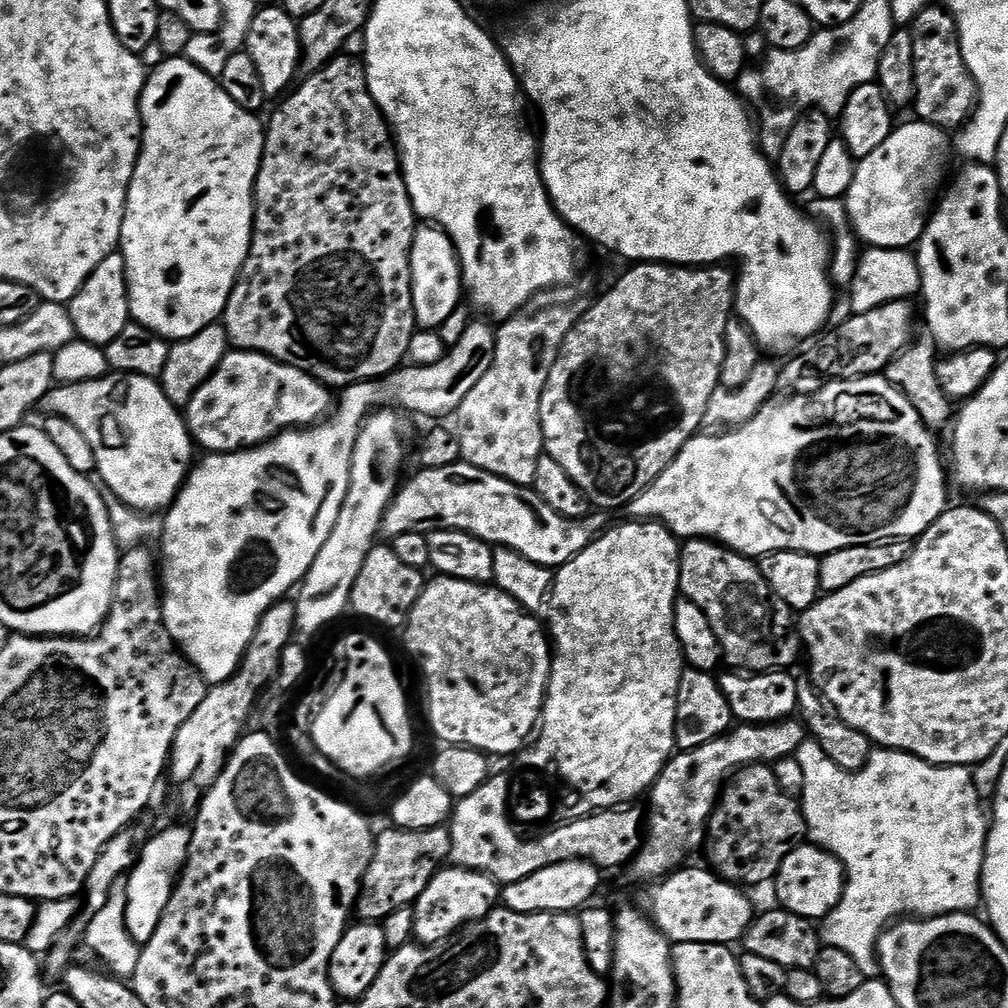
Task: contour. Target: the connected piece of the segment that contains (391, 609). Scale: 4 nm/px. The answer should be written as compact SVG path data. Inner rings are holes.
M377 546L366 554L366 562L362 562L362 570L354 582L354 590L350 601L351 611L373 620L376 624L385 624L388 628L399 629L408 623L408 615L418 602L420 591L426 583L425 573L414 566L406 566L406 562L398 559L398 554L390 546Z

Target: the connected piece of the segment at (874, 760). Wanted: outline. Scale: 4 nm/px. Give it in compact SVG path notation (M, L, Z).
M811 738L805 739L795 757L802 762L806 777L802 807L808 823L807 839L837 856L846 877L840 904L822 921L820 939L827 947L850 954L864 977L877 975L880 936L894 918L948 916L951 912L971 913L981 907L980 875L990 820L986 808L980 805L971 767L928 764L909 752L877 747L862 770L847 772L834 766L826 758L826 750Z

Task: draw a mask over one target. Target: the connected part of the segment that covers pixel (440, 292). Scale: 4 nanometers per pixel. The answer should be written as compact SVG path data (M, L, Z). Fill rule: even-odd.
M431 222L421 223L417 227L410 250L410 274L417 329L440 329L442 322L446 322L446 318L450 318L450 314L461 307L465 295L464 278L460 274L460 255L456 253L454 242L443 228Z

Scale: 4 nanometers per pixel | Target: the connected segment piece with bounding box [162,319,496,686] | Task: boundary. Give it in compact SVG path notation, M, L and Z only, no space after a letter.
M473 319L468 323L466 334L462 334L462 338L458 338L458 342L445 351L442 362L434 362L434 366L422 366L421 368L401 366L388 376L380 377L379 380L364 380L361 384L350 384L339 393L338 403L327 418L307 428L293 428L282 432L266 443L255 448L245 448L242 452L213 452L205 455L203 457L205 460L201 464L199 461L189 471L188 479L180 487L180 493L176 495L172 507L167 509L166 515L163 517L162 603L166 630L170 630L170 638L175 642L176 647L184 653L185 658L202 673L205 682L210 686L226 682L226 678L230 678L239 670L250 638L254 638L254 630L258 630L258 622L262 618L262 614L266 614L266 610L271 604L285 599L303 581L314 558L318 558L318 550L322 550L322 546L326 546L326 538L330 538L330 530L334 530L334 522L338 522L338 510L342 510L342 502L346 502L346 490L350 490L350 466L354 458L354 446L358 442L358 434L364 421L371 413L377 410L388 410L393 406L400 410L409 408L410 411L417 412L420 416L451 417L456 408L462 406L462 398L466 398L466 394L470 394L470 390L474 390L474 386L478 386L478 381L485 376L486 370L490 370L490 366L494 362L496 328L487 319L484 320Z

